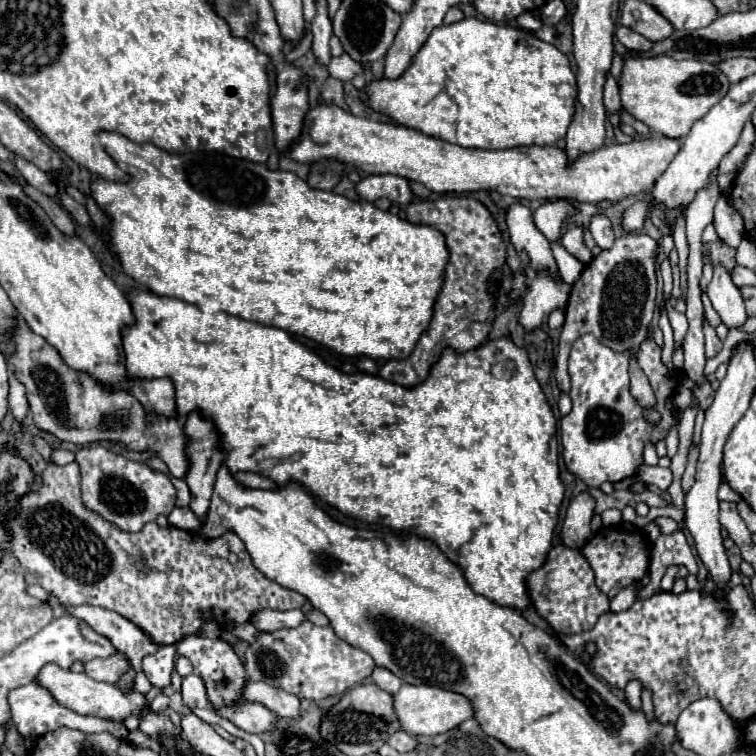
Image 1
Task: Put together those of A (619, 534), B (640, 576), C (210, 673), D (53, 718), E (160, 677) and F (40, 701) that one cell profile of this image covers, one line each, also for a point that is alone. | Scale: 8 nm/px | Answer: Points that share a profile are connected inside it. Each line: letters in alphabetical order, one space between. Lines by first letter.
A B
C
D F
E

